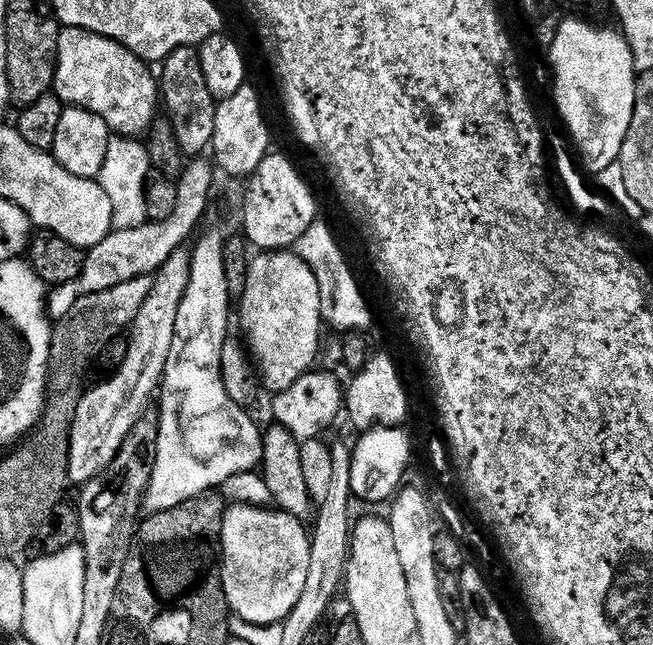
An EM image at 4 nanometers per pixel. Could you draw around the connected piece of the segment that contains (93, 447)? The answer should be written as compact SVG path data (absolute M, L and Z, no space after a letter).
M168 304L168 312L137 312L130 324L131 334L124 360L116 374L94 388L89 387L80 399L72 420L68 448L68 480L71 485L93 483L108 470L136 418L145 411L151 396L153 399L161 385L172 346L178 310L176 304Z

